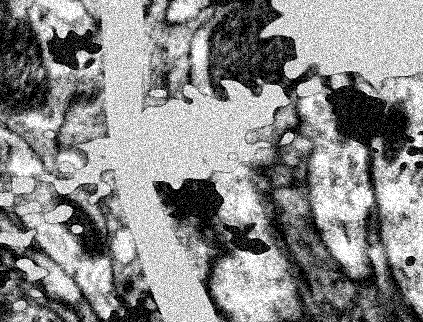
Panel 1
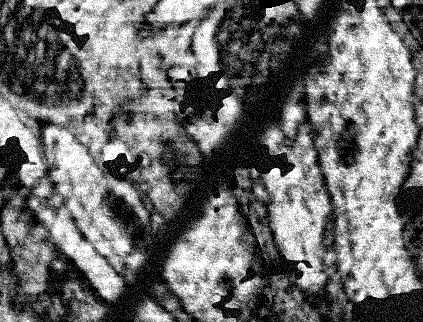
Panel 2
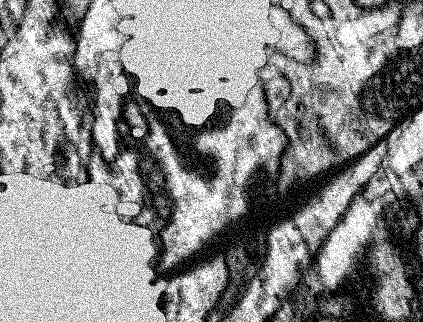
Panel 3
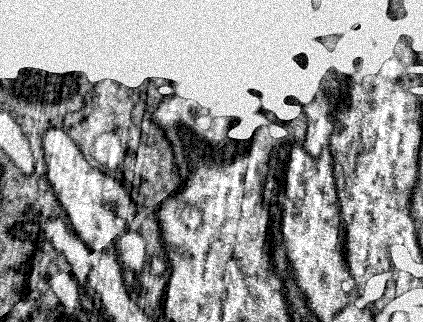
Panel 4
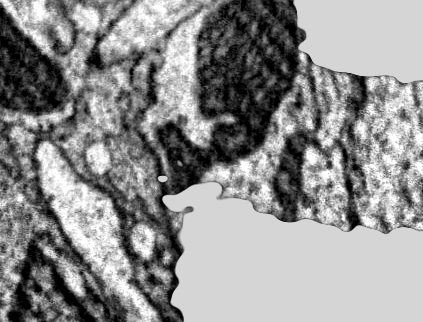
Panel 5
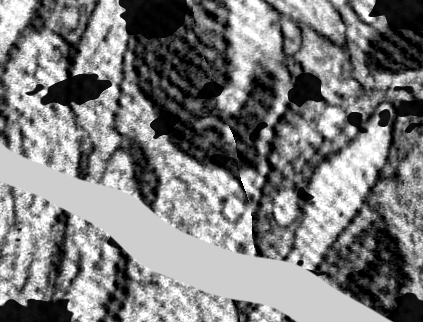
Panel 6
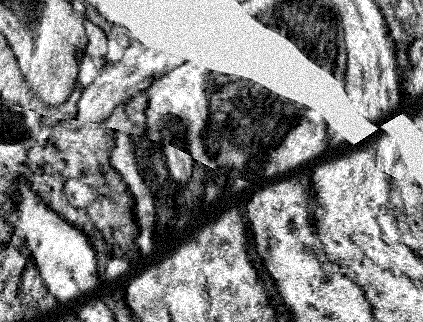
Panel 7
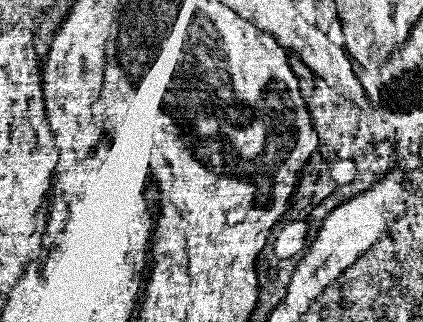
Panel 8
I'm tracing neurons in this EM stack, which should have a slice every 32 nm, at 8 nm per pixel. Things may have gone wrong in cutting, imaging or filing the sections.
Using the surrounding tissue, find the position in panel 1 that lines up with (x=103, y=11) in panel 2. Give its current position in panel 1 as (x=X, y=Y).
(x=79, y=24)

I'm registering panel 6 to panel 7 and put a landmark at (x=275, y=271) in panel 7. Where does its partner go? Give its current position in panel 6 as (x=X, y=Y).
(x=99, y=316)

